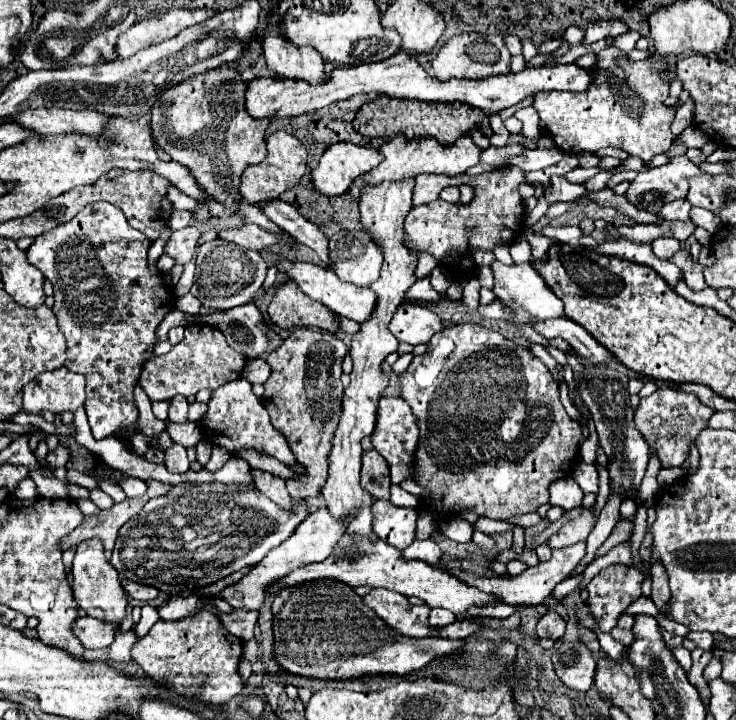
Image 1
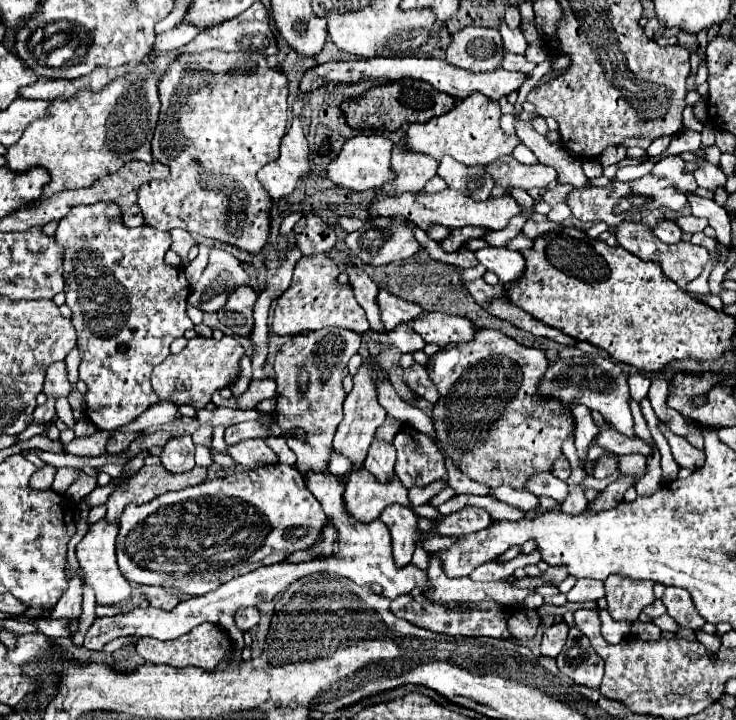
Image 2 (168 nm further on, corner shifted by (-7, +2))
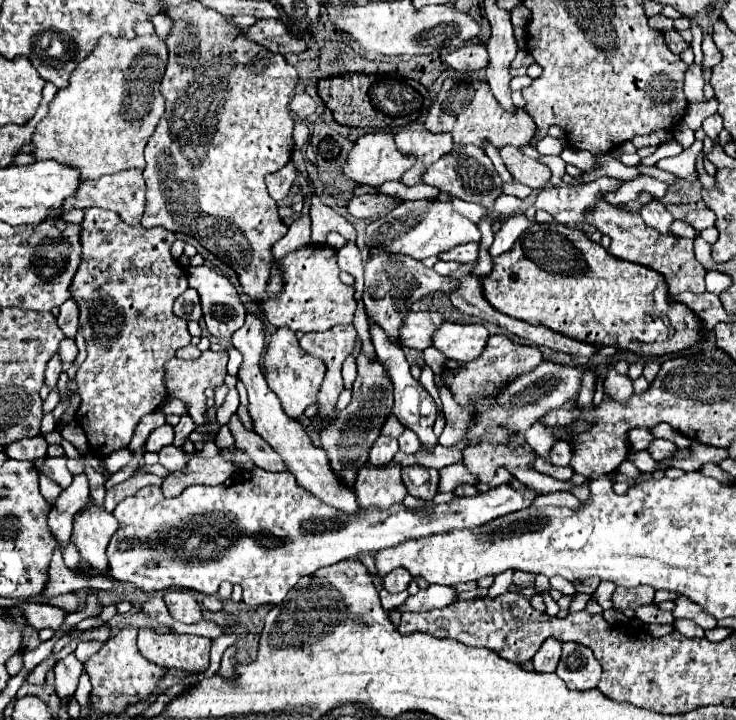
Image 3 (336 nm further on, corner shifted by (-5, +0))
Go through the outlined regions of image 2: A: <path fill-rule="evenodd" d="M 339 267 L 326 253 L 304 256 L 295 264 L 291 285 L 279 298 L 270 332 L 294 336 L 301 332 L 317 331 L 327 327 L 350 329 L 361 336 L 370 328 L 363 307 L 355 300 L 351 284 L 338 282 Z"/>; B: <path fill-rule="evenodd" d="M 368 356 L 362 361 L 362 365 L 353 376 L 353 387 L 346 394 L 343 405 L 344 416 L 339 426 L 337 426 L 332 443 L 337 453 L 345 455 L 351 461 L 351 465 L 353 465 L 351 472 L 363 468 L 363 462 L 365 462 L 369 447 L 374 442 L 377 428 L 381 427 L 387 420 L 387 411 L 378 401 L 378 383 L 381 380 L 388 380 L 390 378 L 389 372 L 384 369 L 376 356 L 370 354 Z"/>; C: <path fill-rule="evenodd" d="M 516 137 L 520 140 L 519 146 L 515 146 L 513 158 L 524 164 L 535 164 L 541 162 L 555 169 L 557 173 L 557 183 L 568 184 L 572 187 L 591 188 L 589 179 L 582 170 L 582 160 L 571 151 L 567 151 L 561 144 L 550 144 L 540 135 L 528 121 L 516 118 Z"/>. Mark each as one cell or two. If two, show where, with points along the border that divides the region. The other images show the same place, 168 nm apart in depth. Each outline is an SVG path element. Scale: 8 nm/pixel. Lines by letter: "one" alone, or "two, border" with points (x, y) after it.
A: one
B: one
C: two, border (520, 143), (522, 142), (539, 161)

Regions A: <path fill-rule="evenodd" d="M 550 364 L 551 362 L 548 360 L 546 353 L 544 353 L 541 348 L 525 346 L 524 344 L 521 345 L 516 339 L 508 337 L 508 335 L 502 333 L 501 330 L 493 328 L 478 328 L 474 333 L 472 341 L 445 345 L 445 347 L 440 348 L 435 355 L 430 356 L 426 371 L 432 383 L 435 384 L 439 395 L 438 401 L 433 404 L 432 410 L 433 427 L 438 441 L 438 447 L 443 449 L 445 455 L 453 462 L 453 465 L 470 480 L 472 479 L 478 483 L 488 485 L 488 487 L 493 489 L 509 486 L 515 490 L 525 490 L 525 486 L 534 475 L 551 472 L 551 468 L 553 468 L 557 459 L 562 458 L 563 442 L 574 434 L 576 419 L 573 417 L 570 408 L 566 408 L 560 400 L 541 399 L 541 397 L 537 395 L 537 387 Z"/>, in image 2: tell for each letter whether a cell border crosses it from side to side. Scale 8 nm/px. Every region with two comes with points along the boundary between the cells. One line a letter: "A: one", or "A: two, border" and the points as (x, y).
A: one

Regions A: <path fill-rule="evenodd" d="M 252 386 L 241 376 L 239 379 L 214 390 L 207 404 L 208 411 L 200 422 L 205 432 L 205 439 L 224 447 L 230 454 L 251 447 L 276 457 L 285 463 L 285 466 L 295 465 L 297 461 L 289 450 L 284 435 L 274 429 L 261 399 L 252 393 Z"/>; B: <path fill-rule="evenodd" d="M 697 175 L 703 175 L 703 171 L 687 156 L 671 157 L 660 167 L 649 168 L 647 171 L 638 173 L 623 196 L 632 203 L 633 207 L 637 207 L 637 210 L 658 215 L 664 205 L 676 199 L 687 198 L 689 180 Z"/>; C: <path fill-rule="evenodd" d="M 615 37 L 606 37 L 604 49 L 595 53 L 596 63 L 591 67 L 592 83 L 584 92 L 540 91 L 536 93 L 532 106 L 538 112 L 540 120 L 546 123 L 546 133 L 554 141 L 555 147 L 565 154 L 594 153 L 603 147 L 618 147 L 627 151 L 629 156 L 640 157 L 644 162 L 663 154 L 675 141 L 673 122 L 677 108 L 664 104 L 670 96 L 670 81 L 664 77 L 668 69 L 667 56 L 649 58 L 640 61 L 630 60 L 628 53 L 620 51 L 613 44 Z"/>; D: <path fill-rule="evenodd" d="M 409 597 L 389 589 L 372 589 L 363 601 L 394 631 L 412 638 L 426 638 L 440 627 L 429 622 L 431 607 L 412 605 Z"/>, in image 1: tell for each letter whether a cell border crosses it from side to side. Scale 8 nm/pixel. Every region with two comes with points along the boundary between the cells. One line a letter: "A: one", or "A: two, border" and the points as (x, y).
A: one
B: one
C: one
D: one

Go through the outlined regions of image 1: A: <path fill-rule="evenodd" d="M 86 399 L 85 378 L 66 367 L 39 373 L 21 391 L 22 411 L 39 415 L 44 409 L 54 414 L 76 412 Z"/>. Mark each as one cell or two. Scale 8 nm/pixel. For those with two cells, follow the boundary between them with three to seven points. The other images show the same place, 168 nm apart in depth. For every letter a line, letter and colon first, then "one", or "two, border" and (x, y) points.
A: one

